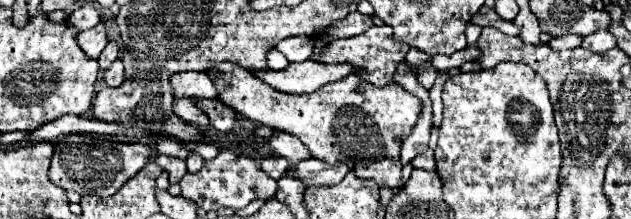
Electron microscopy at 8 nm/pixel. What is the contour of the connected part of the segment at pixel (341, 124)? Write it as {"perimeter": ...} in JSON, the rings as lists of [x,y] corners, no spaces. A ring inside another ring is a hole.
{"perimeter":[[[223,62],[215,72],[209,72],[209,76],[219,88],[219,100],[223,104],[253,122],[297,136],[307,150],[311,150],[313,158],[327,164],[345,162],[359,178],[387,184],[393,192],[401,188],[399,150],[421,114],[421,100],[401,86],[391,82],[379,88],[353,74],[311,94],[293,96],[273,90],[237,64]]]}

